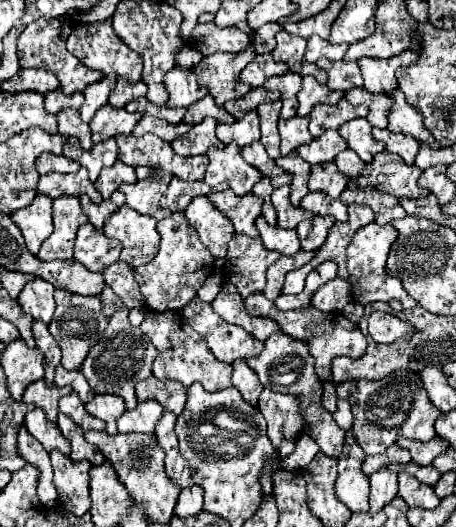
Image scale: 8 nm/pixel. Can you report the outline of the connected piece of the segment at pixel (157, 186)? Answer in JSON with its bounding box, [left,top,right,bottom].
[119,172,171,220]

